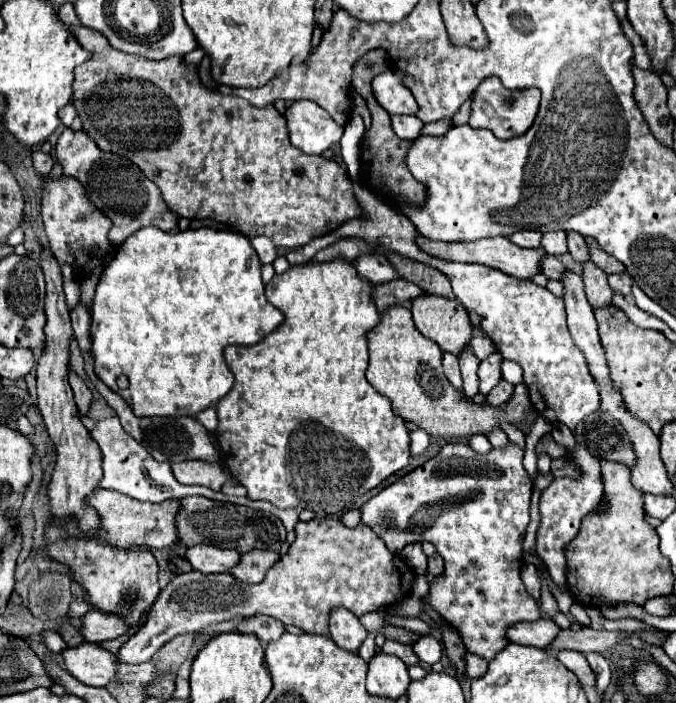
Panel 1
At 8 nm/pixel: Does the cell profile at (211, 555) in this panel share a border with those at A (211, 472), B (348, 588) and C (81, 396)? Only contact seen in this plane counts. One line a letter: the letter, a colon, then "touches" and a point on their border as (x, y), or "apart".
A: apart
B: touches (210, 573)
C: apart

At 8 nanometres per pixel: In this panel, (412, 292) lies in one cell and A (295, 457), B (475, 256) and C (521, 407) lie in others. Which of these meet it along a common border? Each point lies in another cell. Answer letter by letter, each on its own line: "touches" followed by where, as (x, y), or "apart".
A: touches (374, 301)
B: apart
C: touches (393, 307)

